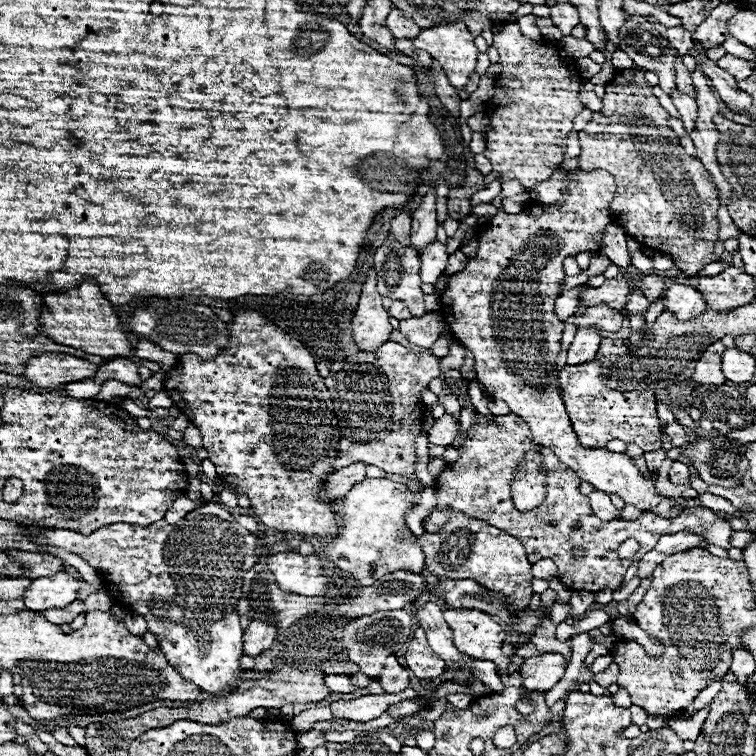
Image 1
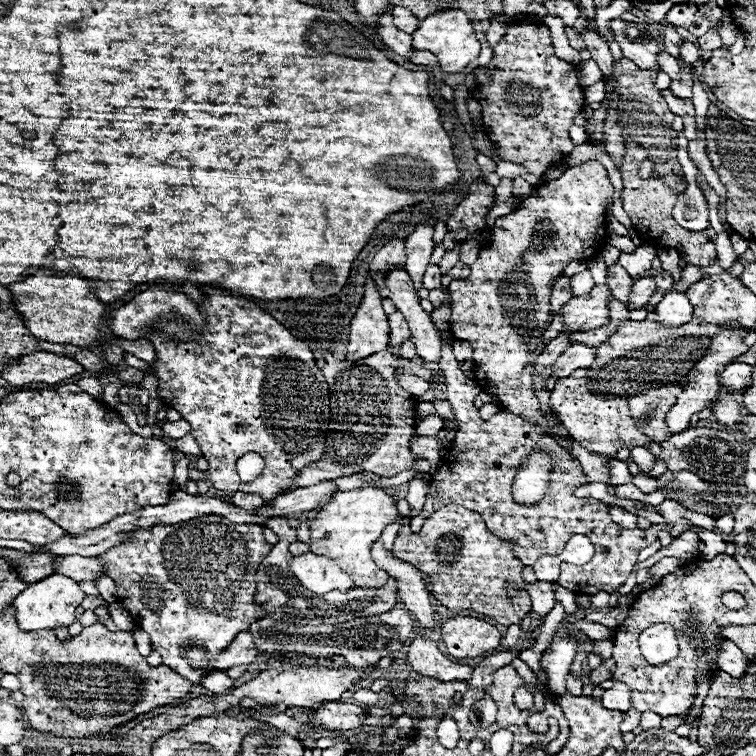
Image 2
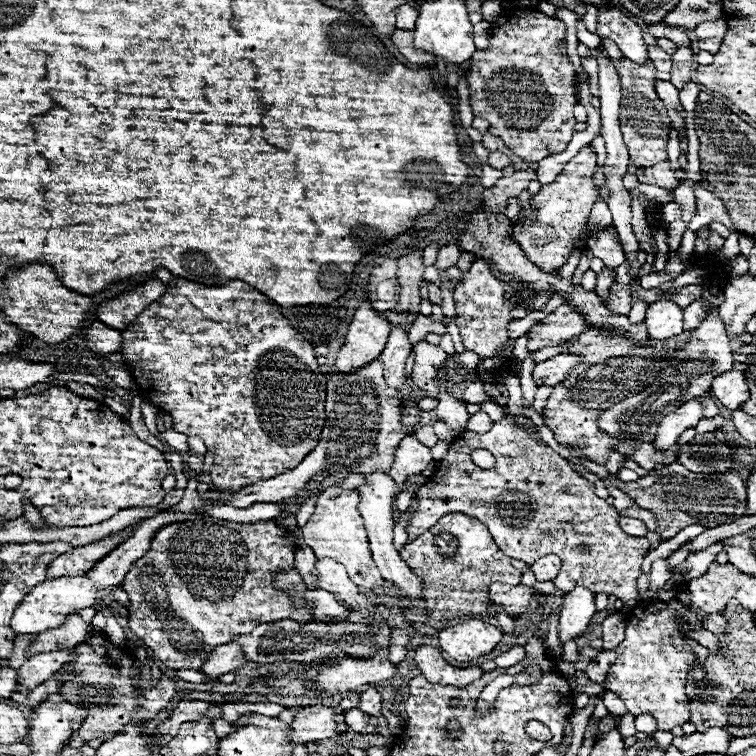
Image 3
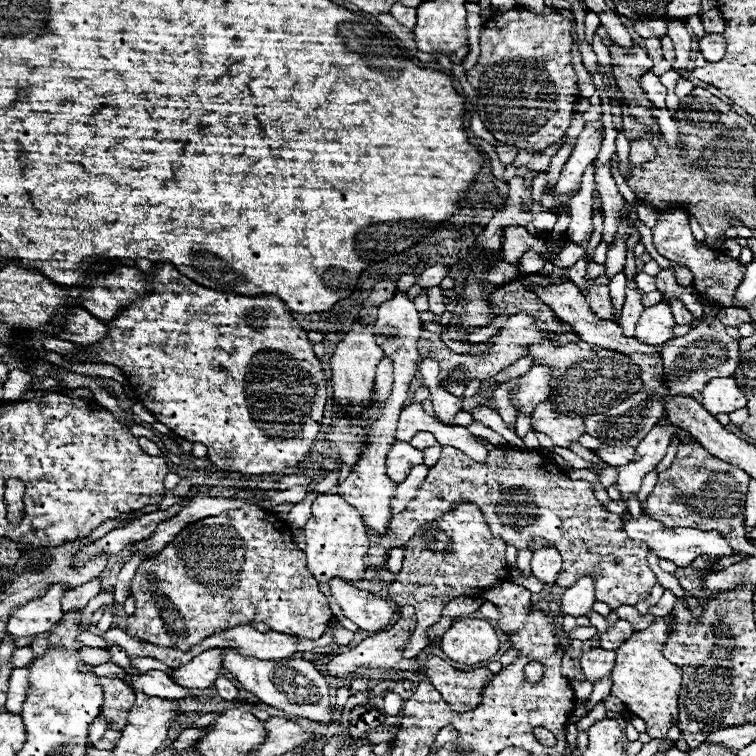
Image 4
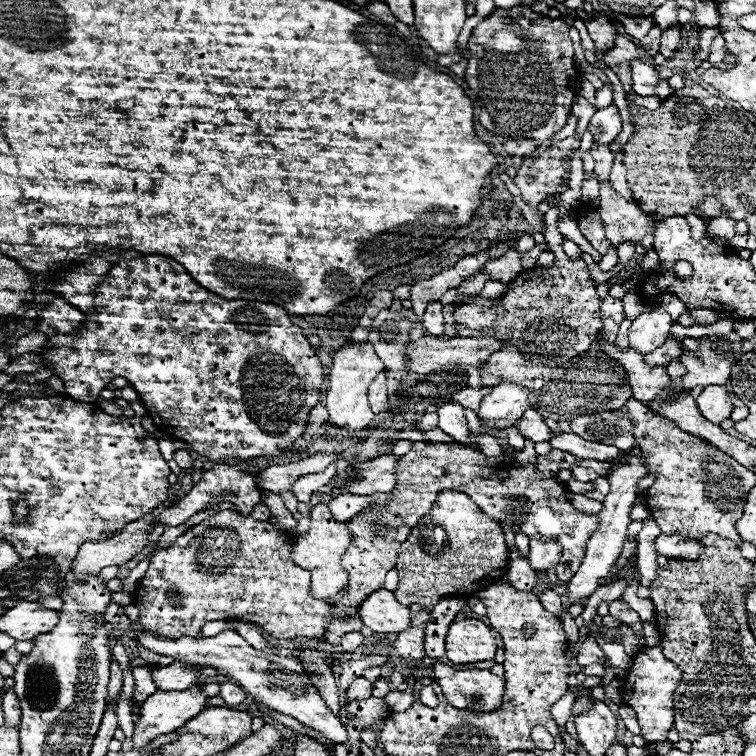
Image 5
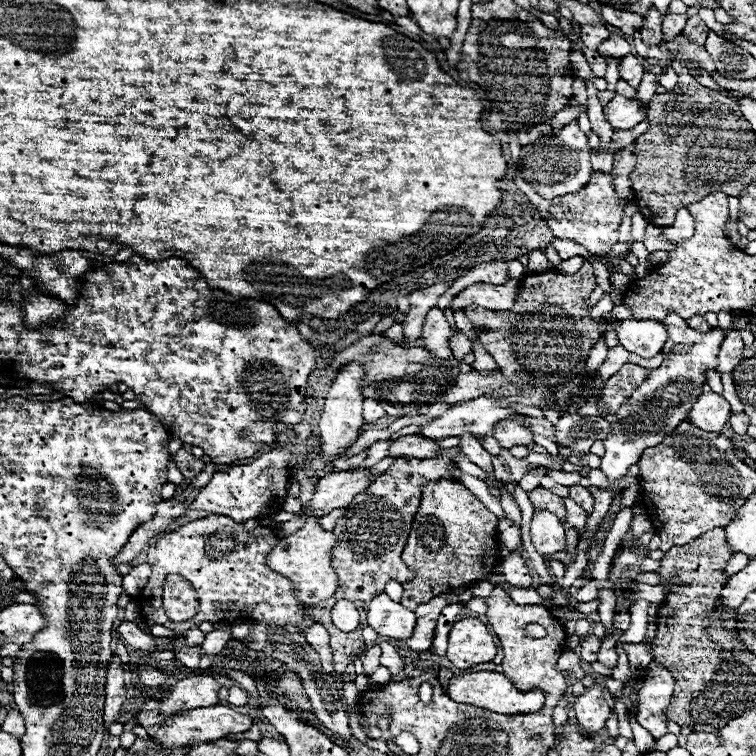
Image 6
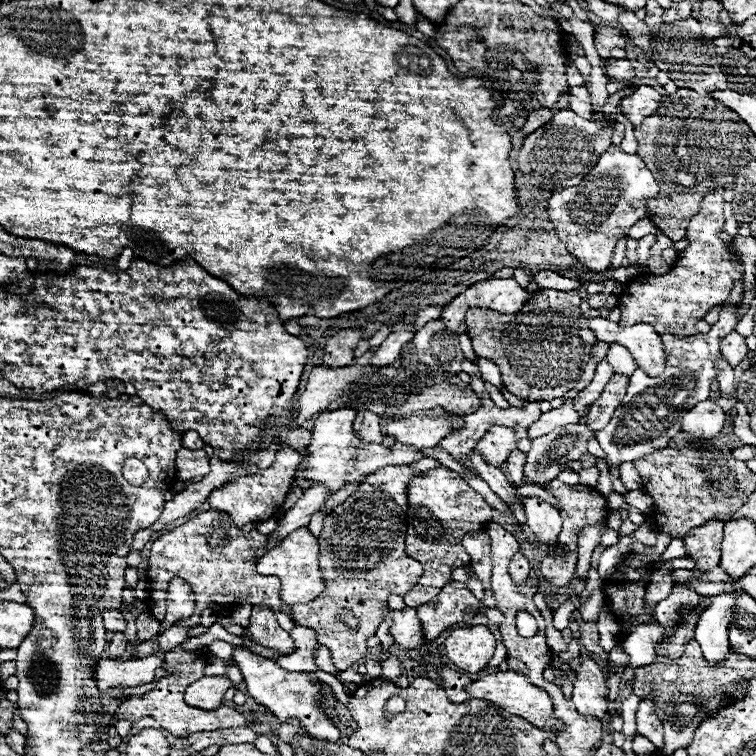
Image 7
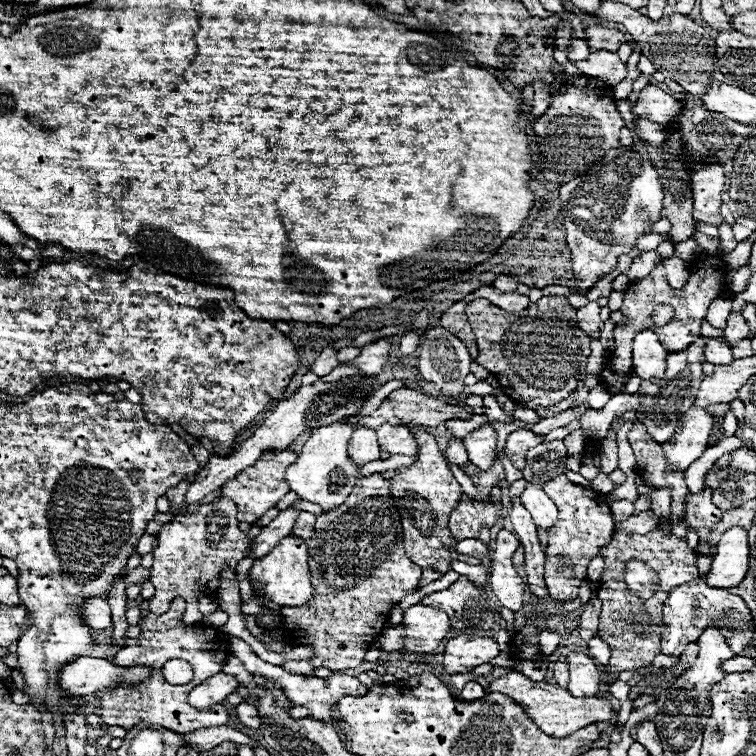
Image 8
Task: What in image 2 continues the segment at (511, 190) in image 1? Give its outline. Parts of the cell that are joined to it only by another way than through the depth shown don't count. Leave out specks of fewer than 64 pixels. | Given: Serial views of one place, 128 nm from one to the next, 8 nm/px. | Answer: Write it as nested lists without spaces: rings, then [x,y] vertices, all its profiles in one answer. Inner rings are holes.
[[[521,177],[514,178],[512,184],[512,194],[520,199],[526,198],[533,190],[533,186]]]

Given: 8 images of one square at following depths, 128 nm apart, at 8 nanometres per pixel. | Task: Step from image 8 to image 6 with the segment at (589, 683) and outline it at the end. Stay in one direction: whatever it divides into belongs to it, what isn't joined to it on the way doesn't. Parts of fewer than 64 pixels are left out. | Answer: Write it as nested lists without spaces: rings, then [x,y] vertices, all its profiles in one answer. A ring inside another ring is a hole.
[[[594,684],[592,688],[586,688],[582,696],[576,698],[574,712],[576,712],[574,718],[580,726],[580,732],[594,736],[604,728],[606,720],[612,714],[612,708],[606,704],[600,684]]]

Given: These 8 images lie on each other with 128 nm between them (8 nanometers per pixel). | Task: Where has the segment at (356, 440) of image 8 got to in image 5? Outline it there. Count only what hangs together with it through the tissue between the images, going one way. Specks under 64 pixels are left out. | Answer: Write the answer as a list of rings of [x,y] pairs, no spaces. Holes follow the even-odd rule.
[[[382,370],[382,372],[376,376],[376,380],[372,382],[372,388],[370,388],[368,400],[370,400],[370,408],[372,408],[374,414],[382,414],[382,412],[386,412],[386,406],[388,406],[386,378],[388,378],[388,372]]]

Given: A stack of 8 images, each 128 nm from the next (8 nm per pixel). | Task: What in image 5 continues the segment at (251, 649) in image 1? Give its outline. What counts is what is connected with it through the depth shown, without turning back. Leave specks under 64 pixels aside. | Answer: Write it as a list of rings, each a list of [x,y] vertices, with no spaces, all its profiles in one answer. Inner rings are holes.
[[[174,662],[166,668],[152,670],[152,676],[160,690],[188,690],[202,684],[198,668],[184,662]]]

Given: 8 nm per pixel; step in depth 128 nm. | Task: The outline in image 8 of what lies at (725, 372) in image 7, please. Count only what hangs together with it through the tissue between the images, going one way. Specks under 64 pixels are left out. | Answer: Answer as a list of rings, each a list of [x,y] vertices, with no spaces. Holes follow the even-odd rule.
[[[706,338],[706,360],[712,362],[714,366],[726,366],[726,364],[732,364],[734,358],[732,358],[732,348],[728,348],[728,344],[720,342],[720,340],[710,340]]]

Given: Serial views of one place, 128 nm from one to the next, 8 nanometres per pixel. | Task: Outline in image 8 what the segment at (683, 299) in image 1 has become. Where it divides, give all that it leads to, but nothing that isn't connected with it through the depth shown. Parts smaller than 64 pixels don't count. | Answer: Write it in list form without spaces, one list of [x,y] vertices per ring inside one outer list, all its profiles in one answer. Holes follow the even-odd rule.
[[[588,302],[584,308],[578,310],[578,324],[588,334],[594,334],[594,332],[602,330],[604,322],[598,316],[598,304],[596,302]],[[652,330],[636,332],[632,340],[632,368],[638,378],[658,382],[666,372],[666,350]]]

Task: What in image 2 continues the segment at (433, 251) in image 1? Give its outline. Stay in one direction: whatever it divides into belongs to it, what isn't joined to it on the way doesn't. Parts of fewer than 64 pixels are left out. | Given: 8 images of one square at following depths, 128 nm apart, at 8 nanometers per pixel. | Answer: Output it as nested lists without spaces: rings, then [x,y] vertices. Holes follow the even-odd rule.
[[[428,264],[426,266],[426,272],[424,272],[424,288],[428,288],[428,290],[436,290],[436,288],[440,288],[440,266],[438,264]]]

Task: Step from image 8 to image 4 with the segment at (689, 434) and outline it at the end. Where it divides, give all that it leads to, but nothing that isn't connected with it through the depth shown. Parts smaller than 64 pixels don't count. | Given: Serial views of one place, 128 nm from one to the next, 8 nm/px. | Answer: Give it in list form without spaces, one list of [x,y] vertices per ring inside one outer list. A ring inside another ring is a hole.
[[[732,376],[728,378],[712,378],[706,388],[702,390],[702,406],[712,412],[714,416],[720,412],[736,412],[748,404],[742,390],[736,386],[736,380]]]

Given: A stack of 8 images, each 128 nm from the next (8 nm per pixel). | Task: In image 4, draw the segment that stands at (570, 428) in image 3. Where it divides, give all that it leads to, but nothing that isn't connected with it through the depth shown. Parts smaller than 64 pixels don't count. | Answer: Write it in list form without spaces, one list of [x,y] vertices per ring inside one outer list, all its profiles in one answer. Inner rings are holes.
[[[550,400],[540,402],[532,412],[532,428],[548,434],[554,446],[568,448],[572,442],[578,442],[586,434],[584,418],[570,412],[558,412]]]

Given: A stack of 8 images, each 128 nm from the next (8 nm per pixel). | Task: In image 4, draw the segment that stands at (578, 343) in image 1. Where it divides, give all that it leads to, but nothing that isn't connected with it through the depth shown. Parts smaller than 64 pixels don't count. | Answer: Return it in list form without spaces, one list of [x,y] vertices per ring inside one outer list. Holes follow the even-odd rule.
[[[532,366],[520,378],[520,386],[516,388],[516,394],[514,394],[516,410],[532,414],[534,408],[548,398],[552,390],[550,380],[552,380],[550,366]]]

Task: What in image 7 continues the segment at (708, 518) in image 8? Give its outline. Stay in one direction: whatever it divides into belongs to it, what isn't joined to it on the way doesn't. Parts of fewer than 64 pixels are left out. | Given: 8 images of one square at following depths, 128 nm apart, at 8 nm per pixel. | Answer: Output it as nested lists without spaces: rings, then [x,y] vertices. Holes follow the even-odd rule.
[[[708,522],[686,536],[684,548],[688,558],[694,560],[694,570],[710,570],[720,564],[720,542],[722,522]]]

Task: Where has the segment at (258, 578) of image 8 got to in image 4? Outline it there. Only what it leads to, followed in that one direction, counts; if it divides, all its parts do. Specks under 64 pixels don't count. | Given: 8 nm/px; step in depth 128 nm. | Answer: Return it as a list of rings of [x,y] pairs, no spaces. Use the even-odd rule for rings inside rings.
[[[318,496],[312,504],[312,520],[306,522],[304,534],[308,570],[316,580],[328,582],[332,576],[340,576],[344,580],[364,580],[368,576],[368,566],[364,564],[368,556],[368,536],[364,520],[358,516],[356,508],[352,508],[342,496]]]

